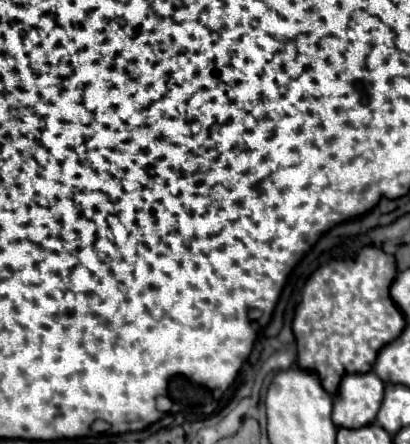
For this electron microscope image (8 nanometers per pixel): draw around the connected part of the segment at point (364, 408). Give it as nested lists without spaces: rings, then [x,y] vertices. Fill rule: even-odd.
[[[375,372],[347,374],[341,380],[333,402],[333,422],[337,428],[363,428],[375,422],[383,400],[383,382]]]

